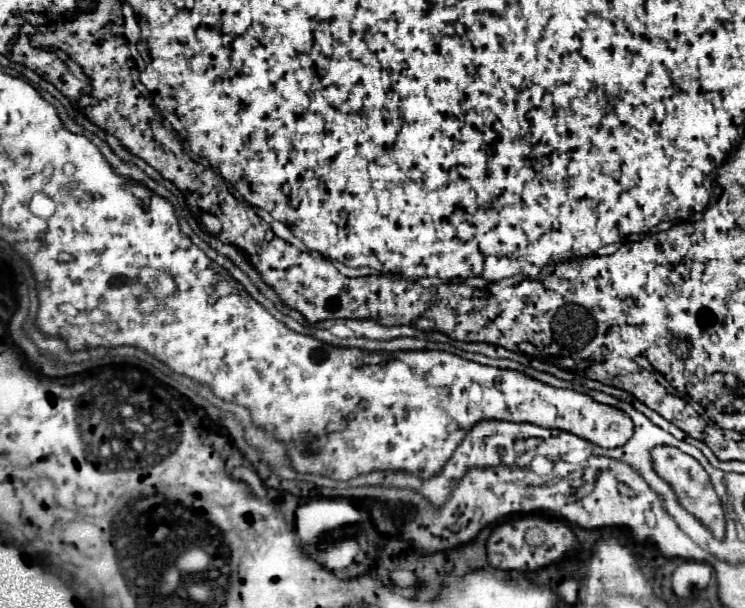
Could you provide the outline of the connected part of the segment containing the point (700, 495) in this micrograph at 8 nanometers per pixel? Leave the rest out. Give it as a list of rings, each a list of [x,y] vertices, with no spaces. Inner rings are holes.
[[[664,445],[654,447],[650,451],[650,457],[652,457],[652,467],[656,475],[664,479],[672,487],[672,491],[676,491],[676,499],[680,499],[680,505],[692,515],[696,515],[696,519],[700,519],[704,527],[706,527],[706,519],[712,521],[712,527],[710,527],[712,535],[716,533],[718,535],[716,539],[724,539],[724,509],[720,507],[720,499],[708,479],[708,473],[700,467],[700,463],[690,455],[682,453],[680,449]]]

